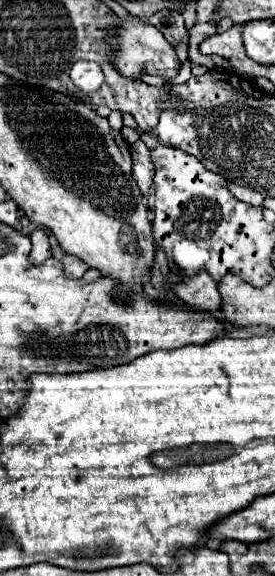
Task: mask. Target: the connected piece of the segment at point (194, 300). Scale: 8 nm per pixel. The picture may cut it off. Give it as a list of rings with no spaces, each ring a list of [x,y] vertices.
[[[205,272],[181,282],[175,292],[185,304],[203,312],[219,312],[223,304],[217,282]]]

